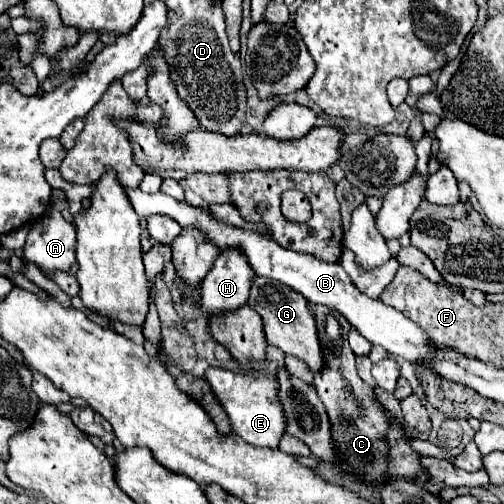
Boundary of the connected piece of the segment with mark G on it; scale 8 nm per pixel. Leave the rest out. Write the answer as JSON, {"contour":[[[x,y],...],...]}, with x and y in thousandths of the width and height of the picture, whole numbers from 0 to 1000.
{"contour":[[[504,550],[496,573],[496,609],[508,613],[524,637],[528,673],[536,685],[560,692],[567,704],[599,712],[619,736],[639,732],[639,692],[627,665],[627,637],[611,609],[611,597],[595,589],[583,573],[556,565],[552,558],[532,558],[532,550]]]}

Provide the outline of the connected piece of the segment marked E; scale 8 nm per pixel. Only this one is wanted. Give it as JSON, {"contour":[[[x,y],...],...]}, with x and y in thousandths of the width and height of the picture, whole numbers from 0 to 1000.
{"contour":[[[512,724],[512,740],[496,740],[496,744],[476,744],[476,740],[460,740],[452,732],[433,732],[433,728],[417,728],[405,740],[405,752],[413,756],[425,788],[437,796],[437,804],[444,808],[460,855],[480,867],[488,879],[504,883],[504,887],[536,887],[548,891],[556,879],[556,867],[563,863],[563,847],[567,847],[567,831],[563,831],[563,815],[548,792],[552,780],[552,752],[536,748],[532,740],[516,740],[524,736],[524,724]]]}

